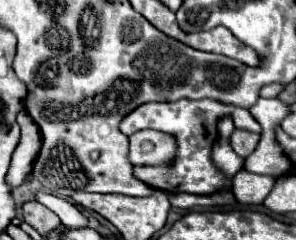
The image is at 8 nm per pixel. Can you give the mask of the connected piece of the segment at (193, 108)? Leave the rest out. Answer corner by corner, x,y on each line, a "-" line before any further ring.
210,98
204,100
176,100
176,102
146,102
132,110
132,114
124,116
120,122
120,132
126,136
132,136
138,130
152,128
160,130
164,134
170,134
176,138
176,154
174,160
166,166
134,166
134,176
158,190
164,192
188,192
188,194
214,194
220,190
230,190
232,180
224,176
212,162
212,146
218,140
218,122
222,118
230,116
236,128
248,130
248,132
262,132
260,124
254,120
254,116
246,108
238,108
232,104
216,102

